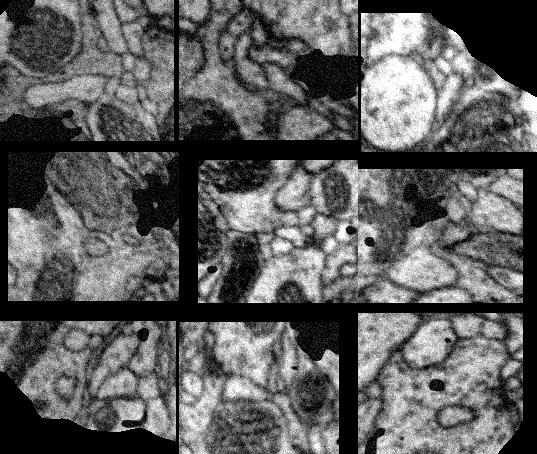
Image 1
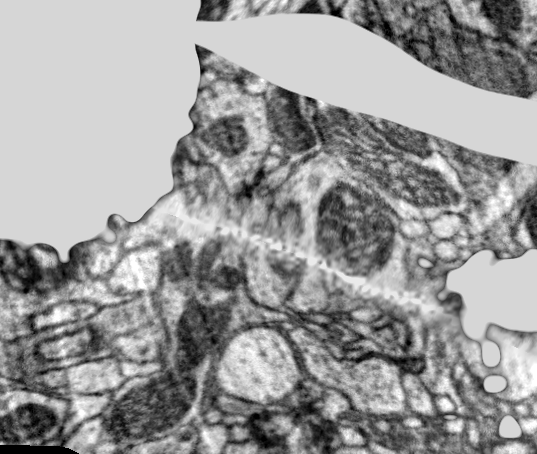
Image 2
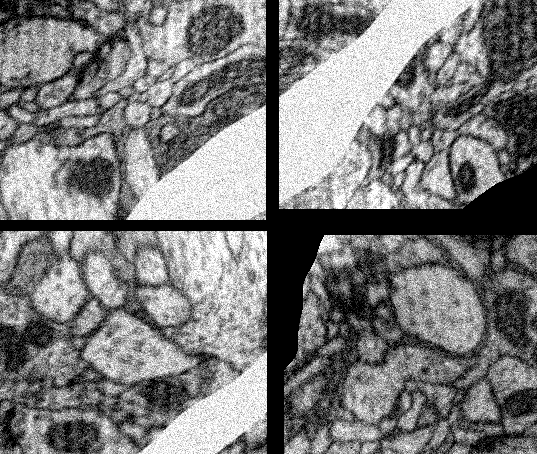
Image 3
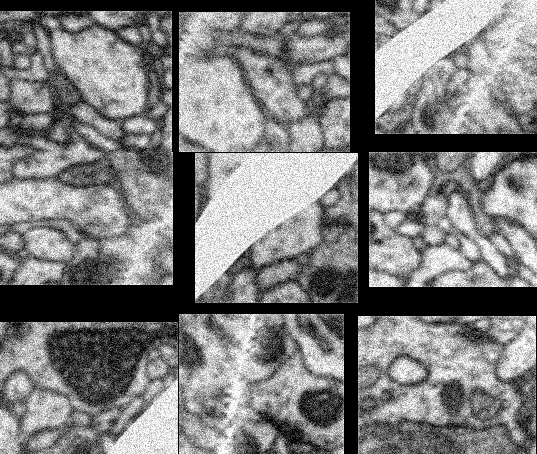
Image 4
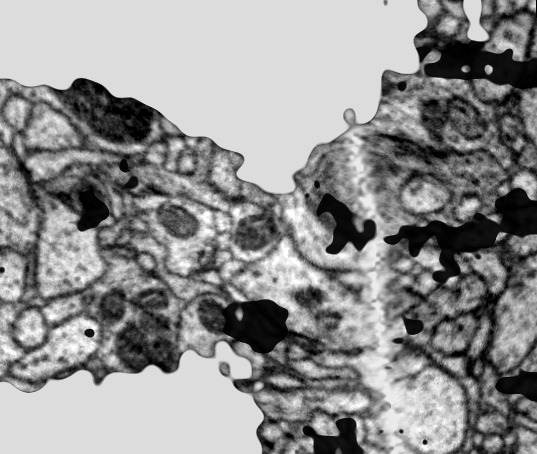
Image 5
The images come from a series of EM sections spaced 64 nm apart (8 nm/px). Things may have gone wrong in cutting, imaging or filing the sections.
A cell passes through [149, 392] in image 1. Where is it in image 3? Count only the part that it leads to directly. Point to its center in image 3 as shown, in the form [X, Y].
[441, 142]

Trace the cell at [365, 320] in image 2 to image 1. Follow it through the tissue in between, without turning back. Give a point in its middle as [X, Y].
[252, 72]

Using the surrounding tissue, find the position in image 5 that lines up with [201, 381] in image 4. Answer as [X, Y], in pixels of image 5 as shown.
[186, 243]

